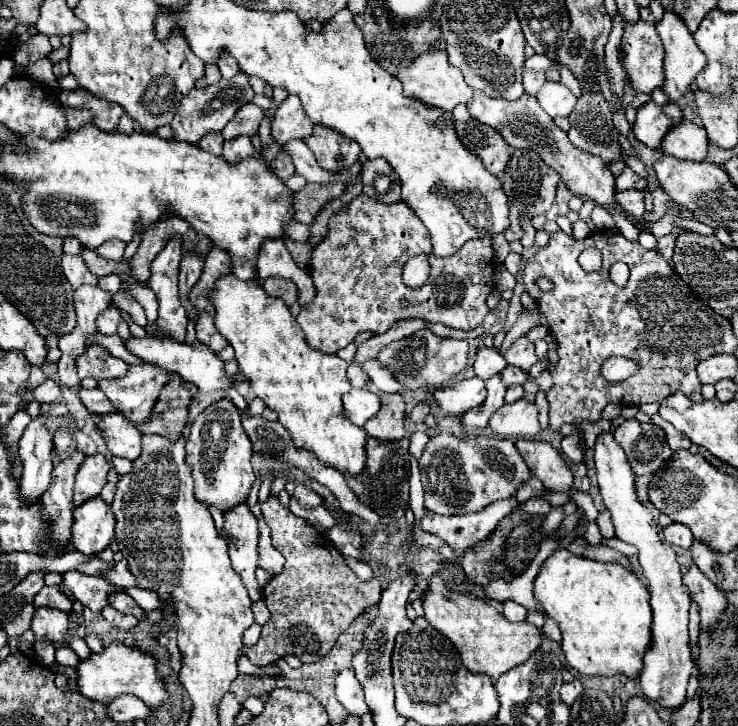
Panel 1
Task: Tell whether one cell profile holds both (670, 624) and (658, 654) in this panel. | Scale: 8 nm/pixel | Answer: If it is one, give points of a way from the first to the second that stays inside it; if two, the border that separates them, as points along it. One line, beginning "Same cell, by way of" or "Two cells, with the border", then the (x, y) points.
Same cell, by way of (661, 638)

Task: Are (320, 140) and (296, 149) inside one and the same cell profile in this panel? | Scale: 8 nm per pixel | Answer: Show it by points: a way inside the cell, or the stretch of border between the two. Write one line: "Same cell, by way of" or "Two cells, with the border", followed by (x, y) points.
Two cells, with the border (304, 140), (308, 148), (314, 153), (318, 164), (324, 170), (338, 174)

